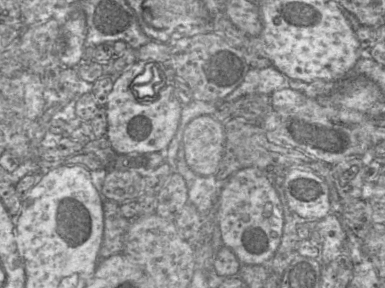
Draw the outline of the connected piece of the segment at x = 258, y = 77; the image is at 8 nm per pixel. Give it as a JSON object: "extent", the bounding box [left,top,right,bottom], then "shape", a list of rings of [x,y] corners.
{"extent":[220,66,292,103],"shape":[[[273,66],[262,69],[250,68],[242,83],[220,101],[233,103],[249,94],[271,95],[278,89],[288,88],[290,80],[292,79],[287,78]]]}

